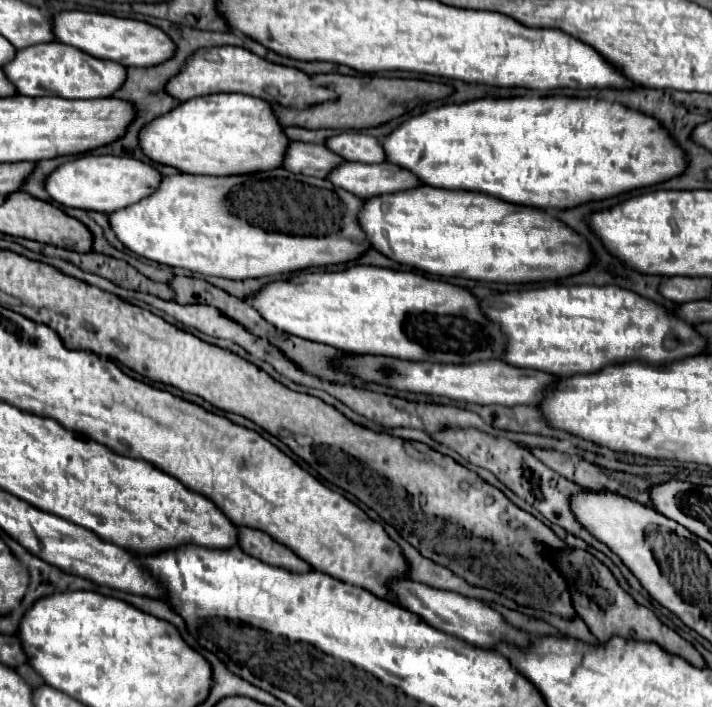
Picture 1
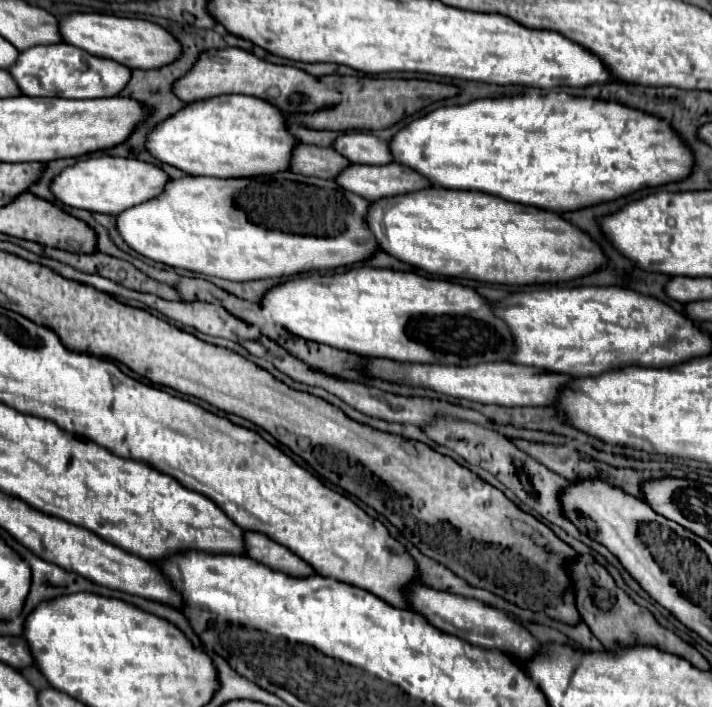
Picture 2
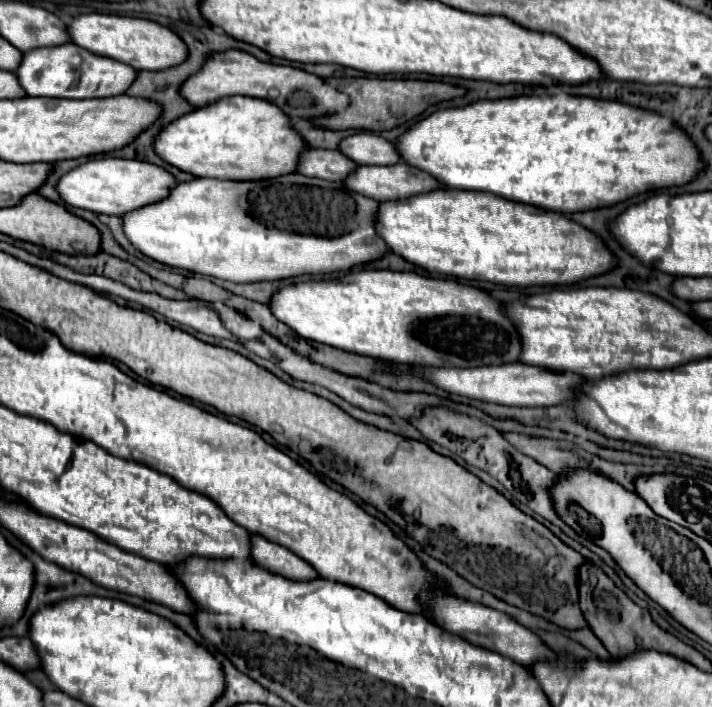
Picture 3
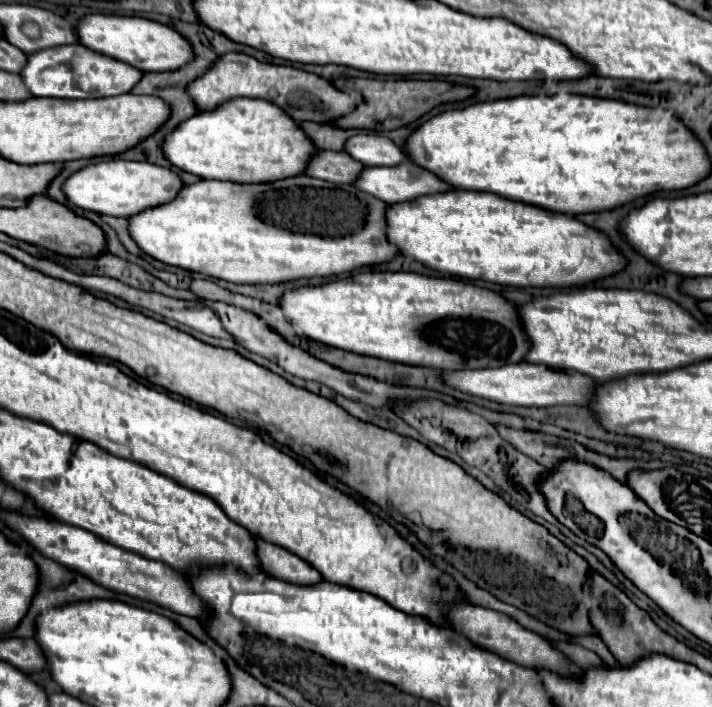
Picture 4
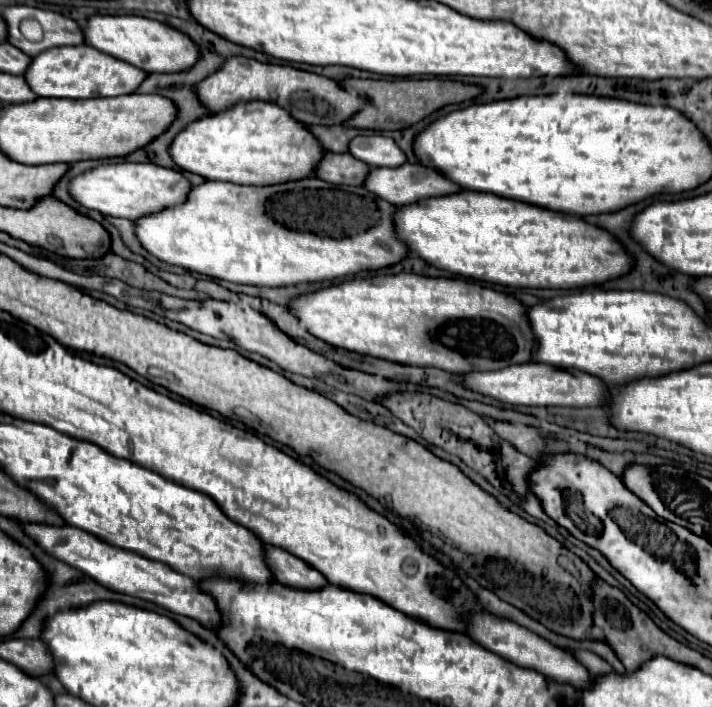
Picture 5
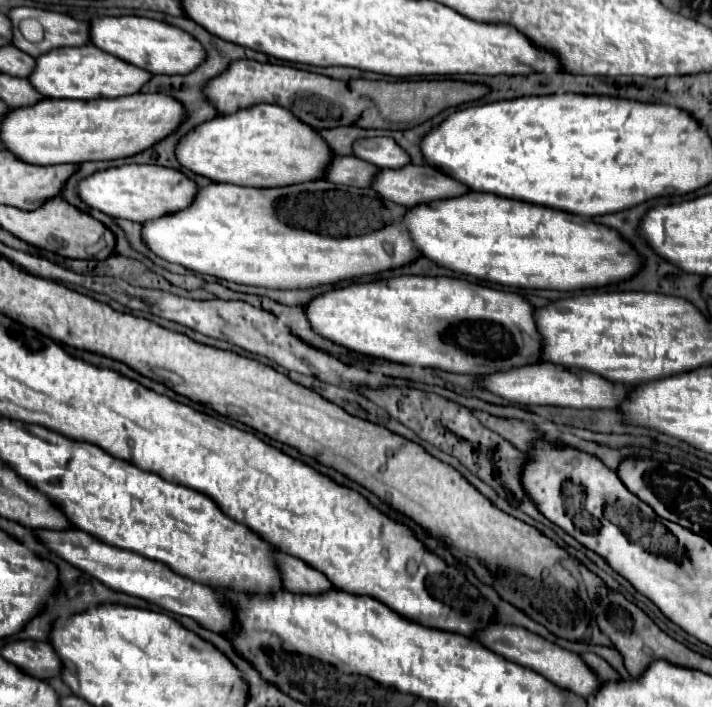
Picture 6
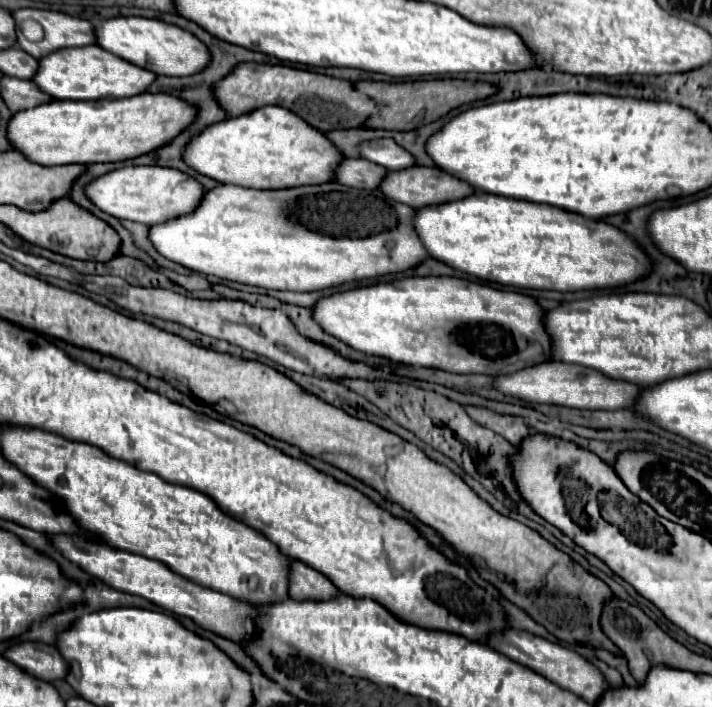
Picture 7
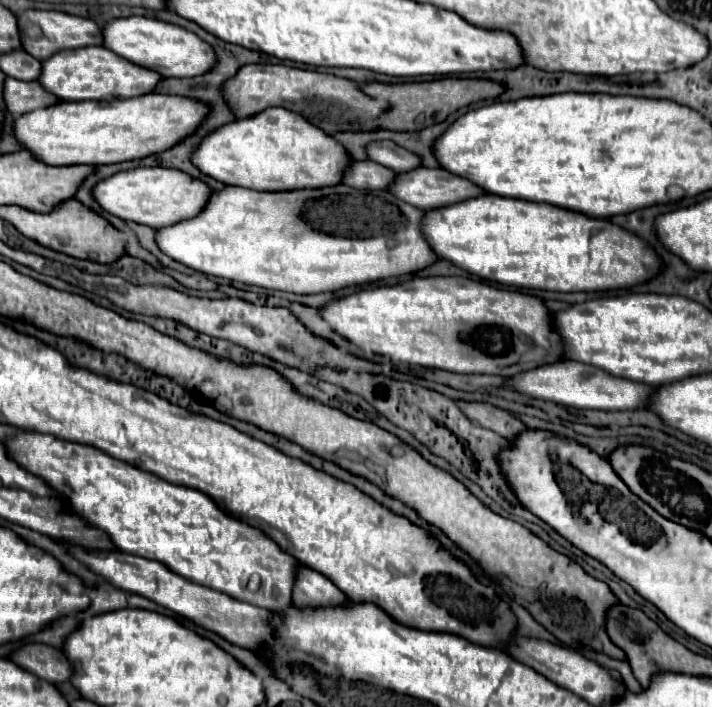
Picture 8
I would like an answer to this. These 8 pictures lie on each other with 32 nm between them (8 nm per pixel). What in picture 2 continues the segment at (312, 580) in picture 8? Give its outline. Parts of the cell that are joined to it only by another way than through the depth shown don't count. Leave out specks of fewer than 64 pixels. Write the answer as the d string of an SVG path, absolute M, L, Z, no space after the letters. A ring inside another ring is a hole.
M246 532L248 556L272 570L280 570L290 576L312 576L314 568L290 552L286 546L272 542L268 536L258 532Z

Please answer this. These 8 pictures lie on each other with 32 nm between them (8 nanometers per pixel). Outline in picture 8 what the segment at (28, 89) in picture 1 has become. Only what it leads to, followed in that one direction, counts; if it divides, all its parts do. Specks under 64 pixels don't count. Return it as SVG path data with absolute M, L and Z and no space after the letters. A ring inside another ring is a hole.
M88 46L78 50L62 50L52 58L42 62L40 84L56 94L60 100L114 100L114 98L134 98L144 96L158 86L162 80L160 74L144 66L136 66L104 46Z

